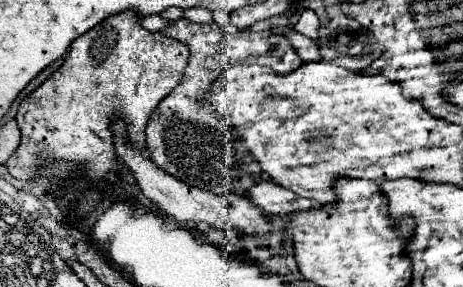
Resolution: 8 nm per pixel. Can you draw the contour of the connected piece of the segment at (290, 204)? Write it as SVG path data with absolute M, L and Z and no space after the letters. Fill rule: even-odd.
M258 180L250 190L246 190L246 198L268 214L290 214L294 210L320 208L314 200L302 198L302 196L274 184L272 180Z

